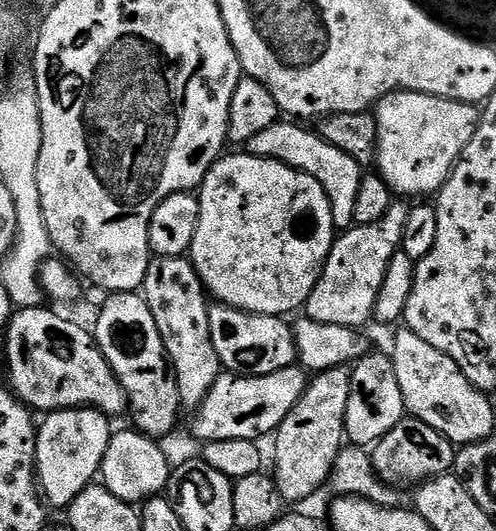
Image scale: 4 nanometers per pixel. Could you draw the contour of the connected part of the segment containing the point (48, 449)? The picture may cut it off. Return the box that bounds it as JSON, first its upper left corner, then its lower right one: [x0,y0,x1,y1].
[36,407,113,509]

